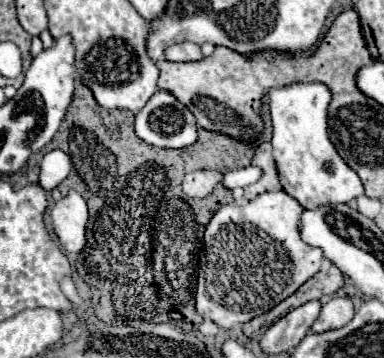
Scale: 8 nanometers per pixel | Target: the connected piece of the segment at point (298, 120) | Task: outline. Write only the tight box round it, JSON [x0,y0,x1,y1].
[270,84,364,210]

